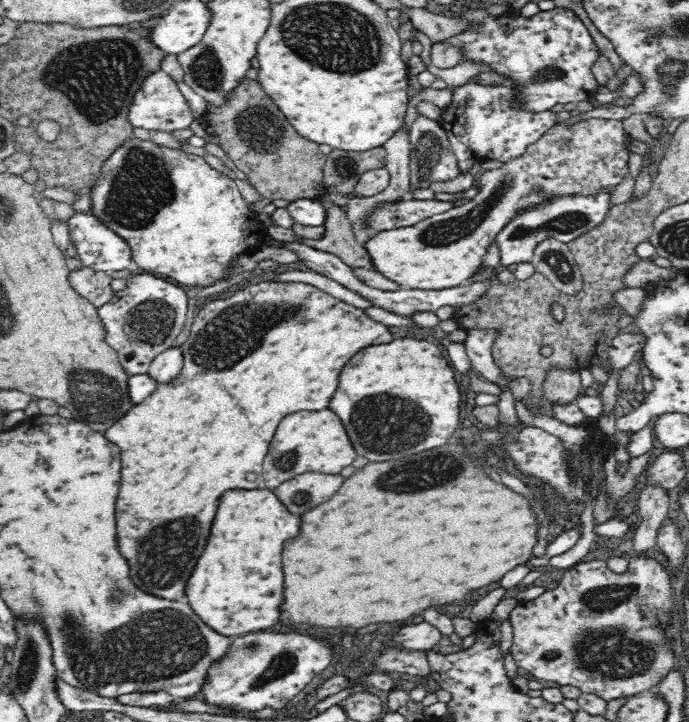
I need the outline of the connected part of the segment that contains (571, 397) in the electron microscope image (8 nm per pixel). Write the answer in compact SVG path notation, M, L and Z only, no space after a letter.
M570 369L551 370L543 389L545 400L550 401L553 407L565 407L576 403L583 392L579 373Z

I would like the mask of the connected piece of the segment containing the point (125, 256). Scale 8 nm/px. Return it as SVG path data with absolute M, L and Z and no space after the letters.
M76 210L68 218L67 225L70 244L74 244L74 248L77 250L77 258L79 258L84 268L113 273L124 270L124 268L134 267L133 252L128 241L100 220L94 210L84 210L84 212Z

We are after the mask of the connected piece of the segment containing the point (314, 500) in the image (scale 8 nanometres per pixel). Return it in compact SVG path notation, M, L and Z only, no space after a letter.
M306 472L306 474L294 476L294 478L280 483L274 492L278 494L282 504L286 504L286 508L292 514L302 516L308 510L312 510L314 506L328 502L336 494L336 490L340 488L342 482L344 482L344 478L340 474Z

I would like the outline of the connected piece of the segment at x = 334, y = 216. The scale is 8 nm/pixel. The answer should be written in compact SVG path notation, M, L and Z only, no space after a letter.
M322 199L320 201L328 211L328 220L324 225L327 233L318 240L302 237L302 243L316 250L336 255L344 264L352 268L379 271L368 249L354 237L347 214L336 205Z

